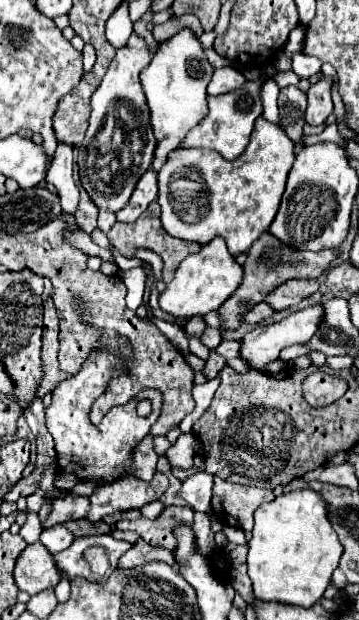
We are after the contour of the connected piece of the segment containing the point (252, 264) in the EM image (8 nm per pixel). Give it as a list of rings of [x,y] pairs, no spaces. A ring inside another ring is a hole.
[[[270,233],[260,235],[252,243],[252,247],[248,249],[248,259],[242,265],[244,267],[244,281],[242,281],[242,285],[218,309],[220,317],[224,317],[222,329],[236,329],[240,325],[242,315],[248,313],[248,309],[252,309],[252,305],[264,301],[266,293],[270,293],[272,289],[276,289],[284,281],[288,281],[288,279],[316,279],[316,277],[320,277],[320,273],[336,259],[336,255],[338,255],[336,249],[318,251],[318,253],[314,253],[314,251],[298,251],[298,249],[292,249],[292,247],[284,245],[282,241],[276,241],[276,237],[272,237]]]

